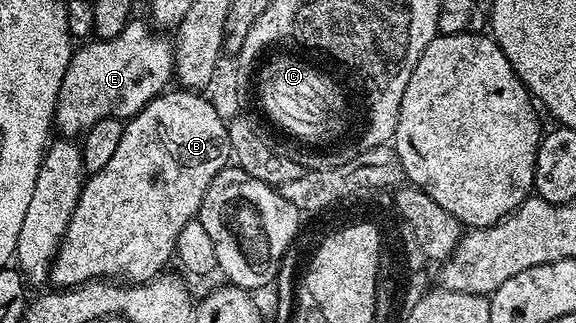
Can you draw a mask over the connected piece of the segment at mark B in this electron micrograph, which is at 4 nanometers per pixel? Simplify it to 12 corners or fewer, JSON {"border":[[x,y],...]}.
{"border":[[165,90],[85,179],[57,289],[144,284],[176,255],[228,126]]}

